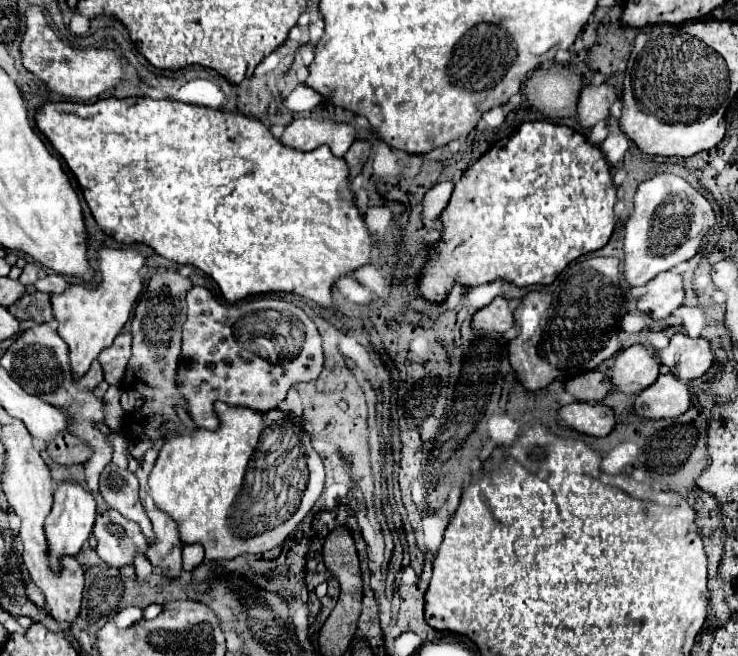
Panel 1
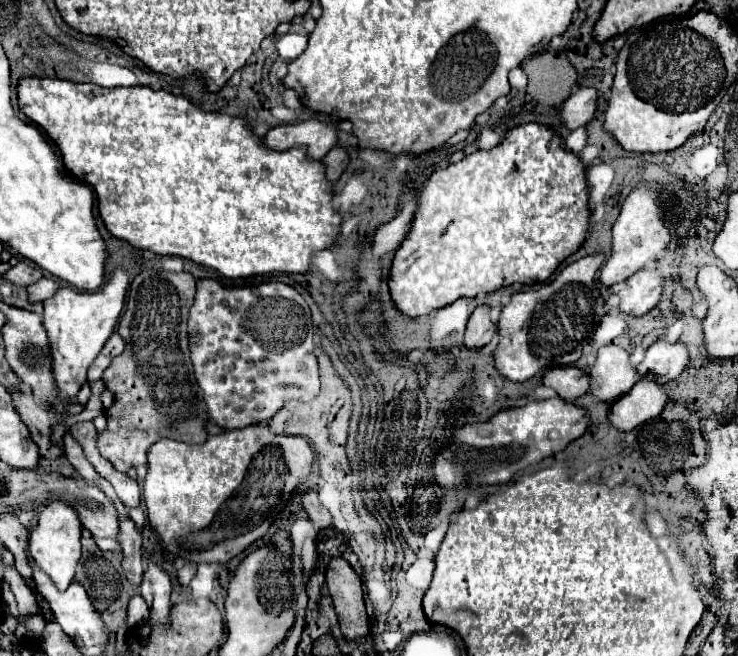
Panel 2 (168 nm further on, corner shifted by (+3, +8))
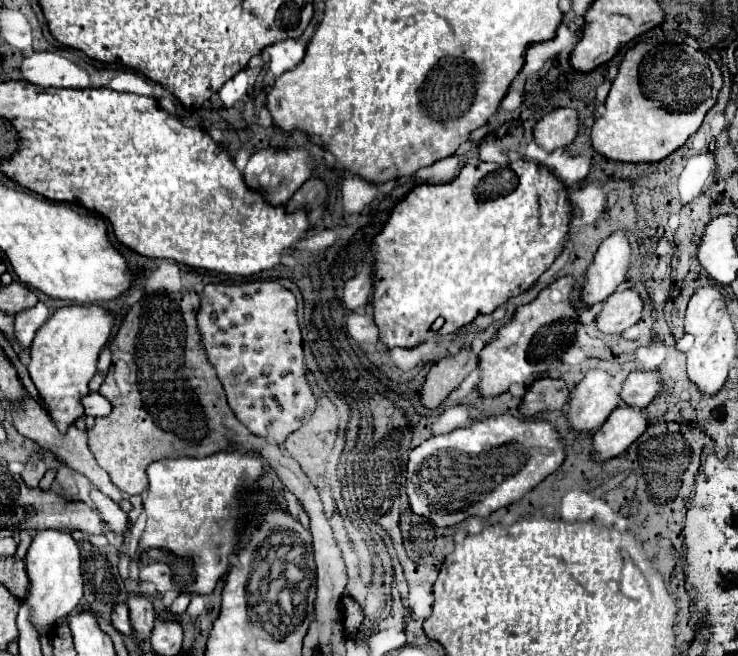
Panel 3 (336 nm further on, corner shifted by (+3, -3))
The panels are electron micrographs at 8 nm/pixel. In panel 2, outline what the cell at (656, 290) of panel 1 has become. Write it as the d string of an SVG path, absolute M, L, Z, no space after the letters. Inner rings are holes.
M652 269L636 271L632 277L628 277L626 289L618 291L620 297L618 309L626 315L636 315L636 317L648 313L660 301L662 283L664 277L658 271Z

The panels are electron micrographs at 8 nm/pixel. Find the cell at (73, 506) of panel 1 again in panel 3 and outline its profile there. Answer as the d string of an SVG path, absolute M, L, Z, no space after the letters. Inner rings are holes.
M44 530L32 538L26 554L26 572L30 576L30 596L24 600L32 608L32 622L40 634L48 634L48 628L62 616L68 616L82 598L82 572L80 572L80 550L70 532Z

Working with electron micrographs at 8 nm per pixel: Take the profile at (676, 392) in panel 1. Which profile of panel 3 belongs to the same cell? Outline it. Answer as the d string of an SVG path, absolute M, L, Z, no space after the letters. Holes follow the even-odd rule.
M634 406L616 408L592 438L596 458L608 460L622 454L638 436L646 432L648 424L650 420L644 408Z

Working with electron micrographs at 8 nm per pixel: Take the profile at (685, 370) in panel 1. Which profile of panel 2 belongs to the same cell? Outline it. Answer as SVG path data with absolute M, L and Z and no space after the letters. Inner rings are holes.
M658 339L654 345L648 347L642 363L638 365L638 373L644 377L644 373L650 373L656 383L668 383L678 377L678 373L684 371L684 365L688 363L688 351L682 343L666 343L664 339Z

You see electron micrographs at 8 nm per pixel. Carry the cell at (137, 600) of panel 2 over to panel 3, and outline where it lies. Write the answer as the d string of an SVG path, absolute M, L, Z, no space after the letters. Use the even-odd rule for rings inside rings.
M118 604L114 608L114 614L112 614L112 624L118 632L126 634L126 636L134 636L132 632L132 624L130 624L130 612L128 612L128 606L126 604Z

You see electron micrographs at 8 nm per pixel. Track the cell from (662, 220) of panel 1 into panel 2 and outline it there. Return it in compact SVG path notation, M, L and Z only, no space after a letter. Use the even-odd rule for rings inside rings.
M640 183L624 201L622 211L612 227L612 247L606 263L600 269L600 283L604 287L612 287L616 283L626 281L632 273L642 269L646 263L658 259L668 243L670 243L670 229L662 221L660 193L648 183Z

